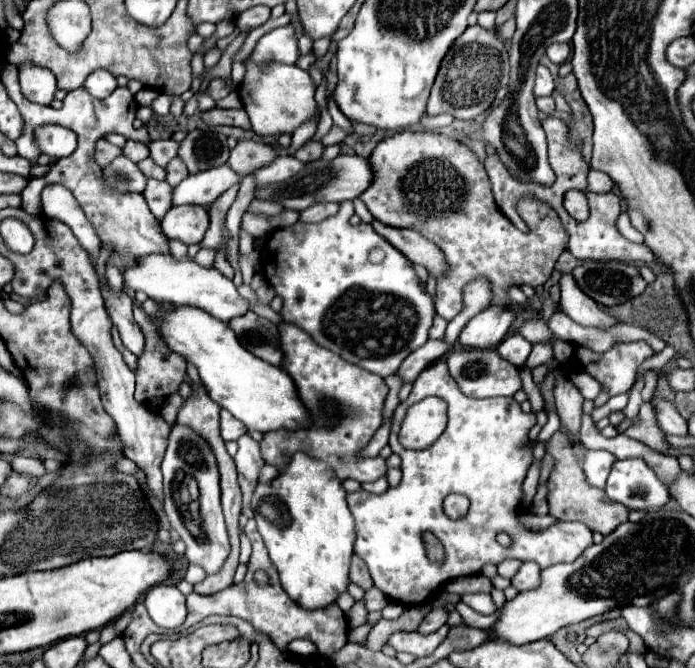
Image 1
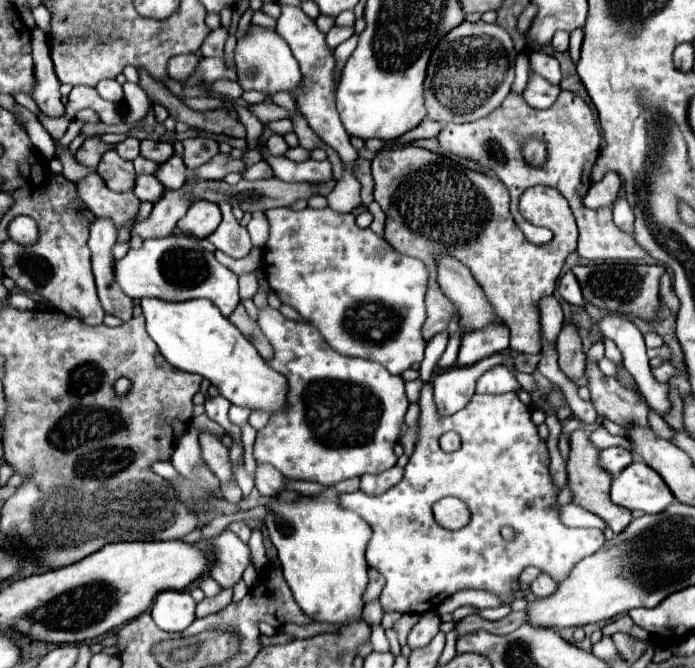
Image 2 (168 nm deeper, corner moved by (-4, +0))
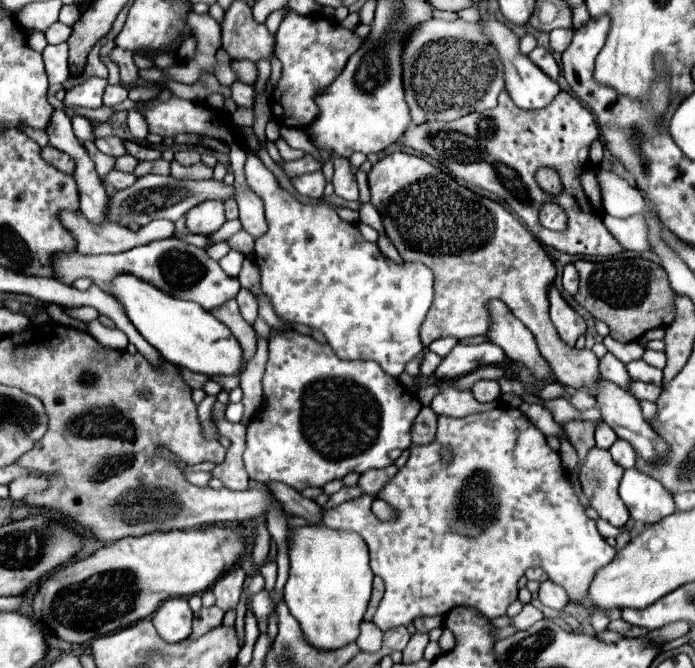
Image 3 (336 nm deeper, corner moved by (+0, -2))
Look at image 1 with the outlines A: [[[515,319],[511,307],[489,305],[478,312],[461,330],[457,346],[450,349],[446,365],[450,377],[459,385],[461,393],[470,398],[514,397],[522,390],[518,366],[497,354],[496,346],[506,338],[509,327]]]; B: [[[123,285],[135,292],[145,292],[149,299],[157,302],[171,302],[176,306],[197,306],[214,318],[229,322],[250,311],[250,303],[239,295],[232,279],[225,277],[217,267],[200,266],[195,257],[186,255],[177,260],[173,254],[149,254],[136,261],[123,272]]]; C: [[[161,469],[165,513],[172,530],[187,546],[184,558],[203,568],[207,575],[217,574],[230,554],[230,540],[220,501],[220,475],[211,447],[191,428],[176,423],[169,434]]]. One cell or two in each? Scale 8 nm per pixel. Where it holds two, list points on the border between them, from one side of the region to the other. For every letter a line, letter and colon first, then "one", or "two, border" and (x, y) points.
A: two, border (457, 346), (479, 349), (490, 347), (495, 349)
B: one
C: one

